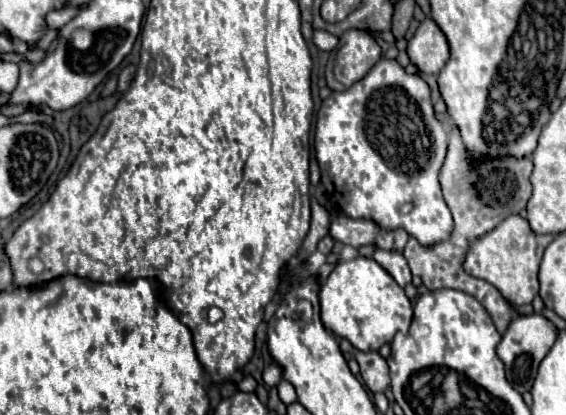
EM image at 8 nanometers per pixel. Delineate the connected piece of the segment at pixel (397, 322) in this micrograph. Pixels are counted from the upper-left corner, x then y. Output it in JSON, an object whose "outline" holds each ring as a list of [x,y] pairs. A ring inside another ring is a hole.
{"outline":[[[358,256],[352,262],[338,262],[336,268],[330,272],[326,282],[320,288],[320,316],[326,330],[336,334],[338,338],[348,340],[356,350],[362,352],[376,352],[380,346],[390,344],[396,332],[406,332],[412,322],[412,304],[404,290],[374,262],[372,258]]]}

